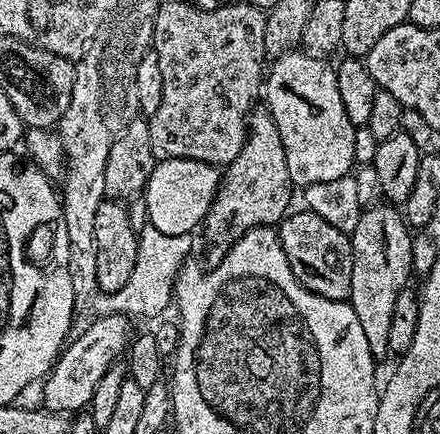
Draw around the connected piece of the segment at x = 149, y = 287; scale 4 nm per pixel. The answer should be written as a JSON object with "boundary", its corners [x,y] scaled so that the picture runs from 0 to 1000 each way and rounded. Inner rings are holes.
{"boundary":[[[330,518],[325,532],[311,541],[307,624],[298,624],[298,643],[289,643],[286,657],[270,661],[270,671],[230,675],[223,682],[218,719],[230,726],[273,721],[277,730],[295,735],[336,735],[377,719],[395,700],[402,631],[432,599],[439,551],[432,539],[370,541],[348,518]]]}

